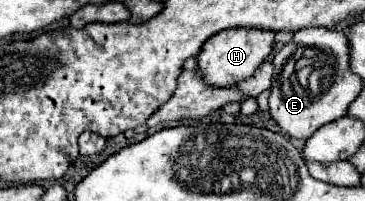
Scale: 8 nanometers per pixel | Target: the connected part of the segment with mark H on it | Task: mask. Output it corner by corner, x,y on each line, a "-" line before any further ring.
230,29
230,33
218,33
206,41
198,55
198,73
210,87
236,87
248,79
260,63
266,61
274,45
274,33
254,33
254,29

